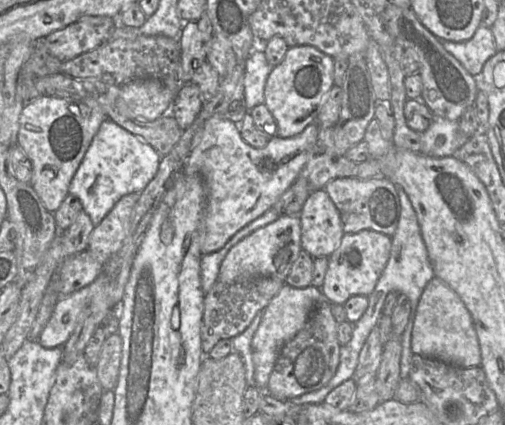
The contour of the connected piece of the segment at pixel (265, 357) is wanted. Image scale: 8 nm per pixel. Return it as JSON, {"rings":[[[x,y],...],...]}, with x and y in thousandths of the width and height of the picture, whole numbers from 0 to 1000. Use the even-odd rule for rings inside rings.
{"rings":[[[562,666],[556,682],[521,729],[521,746],[499,795],[497,824],[505,866],[505,911],[527,920],[533,887],[556,821],[564,807],[576,800],[600,772],[624,722],[642,706],[644,699],[634,678],[620,671],[604,678],[584,678]]]}

